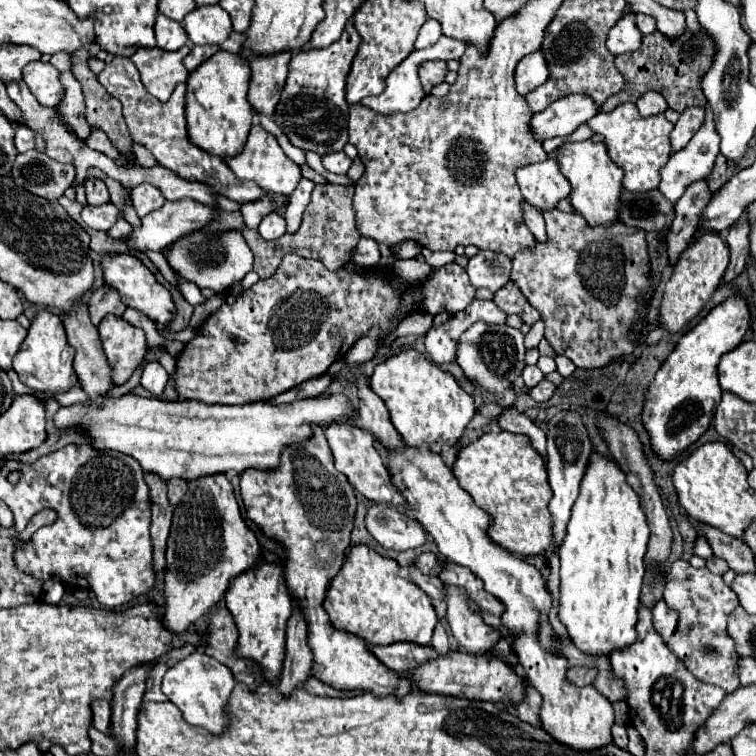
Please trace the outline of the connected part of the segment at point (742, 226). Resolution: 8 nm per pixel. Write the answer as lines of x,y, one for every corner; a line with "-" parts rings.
740,217
736,221
736,225
728,229
726,241
730,247
730,265
728,265
720,285
730,283
732,279
736,279
744,271
744,263
748,257
748,231
750,231
750,225
748,225
746,217

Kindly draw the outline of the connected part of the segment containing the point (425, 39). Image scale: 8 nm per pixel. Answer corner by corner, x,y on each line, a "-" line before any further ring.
426,19
426,23
422,25
422,29
420,29
420,33
418,33
418,39
416,39
416,43
414,43
414,49
430,47
430,45
434,45
440,37
442,37
442,31
440,31
438,21

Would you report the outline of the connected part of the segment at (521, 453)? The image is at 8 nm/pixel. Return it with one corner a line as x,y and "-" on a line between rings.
508,431
486,433
476,443
458,451
452,473
460,487
472,495
476,505
492,517
488,537
494,543
520,557
550,551
548,501
552,489
548,485
546,463
542,455
532,449
528,437

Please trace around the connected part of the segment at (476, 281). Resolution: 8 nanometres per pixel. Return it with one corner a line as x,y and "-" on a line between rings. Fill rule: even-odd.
478,251
466,267
470,283
480,289
486,287
490,291
498,291
510,281
510,265
508,257
498,257
498,253

